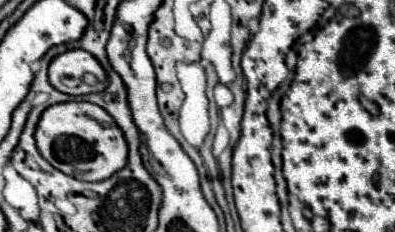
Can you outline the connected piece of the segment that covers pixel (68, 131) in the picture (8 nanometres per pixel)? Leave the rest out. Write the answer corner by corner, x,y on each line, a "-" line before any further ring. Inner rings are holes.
67,101
43,111
35,131
41,155
59,171
81,181
103,181
127,165
127,141
115,119
89,101

